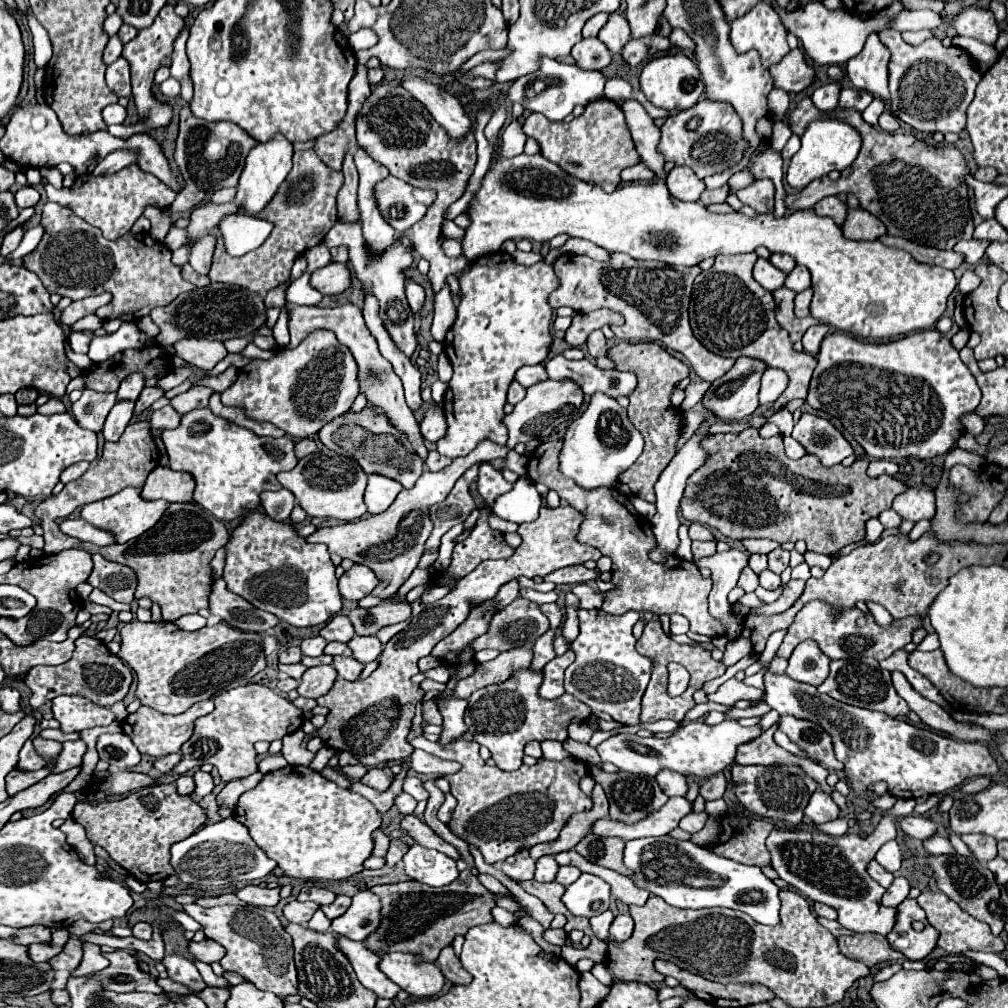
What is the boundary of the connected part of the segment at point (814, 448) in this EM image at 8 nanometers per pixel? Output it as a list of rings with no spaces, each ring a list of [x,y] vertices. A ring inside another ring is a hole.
[[[803,414],[791,436],[807,450],[807,454],[819,456],[819,462],[825,468],[841,464],[853,454],[853,448],[843,434],[829,420],[813,414]]]

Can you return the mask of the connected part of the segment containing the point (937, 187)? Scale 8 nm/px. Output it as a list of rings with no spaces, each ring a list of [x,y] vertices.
[[[809,96],[803,98],[787,118],[791,131],[800,137],[809,122],[827,118],[842,120],[861,134],[863,146],[853,162],[855,166],[847,170],[847,180],[835,182],[837,194],[855,194],[859,206],[885,224],[887,234],[943,250],[951,250],[961,238],[971,240],[973,220],[967,206],[967,186],[963,184],[963,176],[969,168],[957,148],[929,146],[903,132],[881,132],[867,124],[861,112],[853,108],[837,108],[831,113],[817,110]]]

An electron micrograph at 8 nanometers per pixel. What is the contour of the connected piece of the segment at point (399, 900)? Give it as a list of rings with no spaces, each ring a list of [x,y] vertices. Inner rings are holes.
[[[433,778],[427,780],[423,786],[429,792],[423,820],[435,830],[437,836],[457,846],[461,860],[467,864],[467,868],[459,874],[457,880],[453,880],[443,888],[427,888],[425,884],[419,884],[415,880],[369,888],[373,894],[381,898],[381,922],[377,930],[363,940],[363,944],[367,944],[367,948],[377,956],[385,956],[391,952],[407,952],[407,954],[419,956],[423,962],[435,962],[441,948],[449,946],[455,936],[463,936],[473,926],[493,922],[491,910],[497,906],[495,902],[497,896],[489,892],[485,886],[481,886],[477,876],[473,876],[471,872],[473,856],[469,852],[469,844],[459,840],[455,834],[451,834],[451,830],[443,822],[439,822],[437,810],[439,810],[439,804],[443,802],[443,792],[433,784]]]

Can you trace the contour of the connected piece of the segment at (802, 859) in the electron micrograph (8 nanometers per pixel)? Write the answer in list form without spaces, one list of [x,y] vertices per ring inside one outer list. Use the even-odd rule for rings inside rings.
[[[899,798],[895,806],[889,810],[887,818],[879,822],[879,826],[867,838],[859,834],[843,834],[829,836],[817,830],[773,830],[767,836],[767,850],[771,854],[771,866],[777,870],[779,878],[783,878],[789,886],[799,890],[801,896],[813,902],[827,904],[837,910],[837,922],[851,932],[877,932],[889,934],[897,920],[895,908],[885,908],[881,904],[883,888],[867,874],[867,864],[873,860],[875,852],[897,836],[897,820],[909,816],[915,810],[915,800]]]

